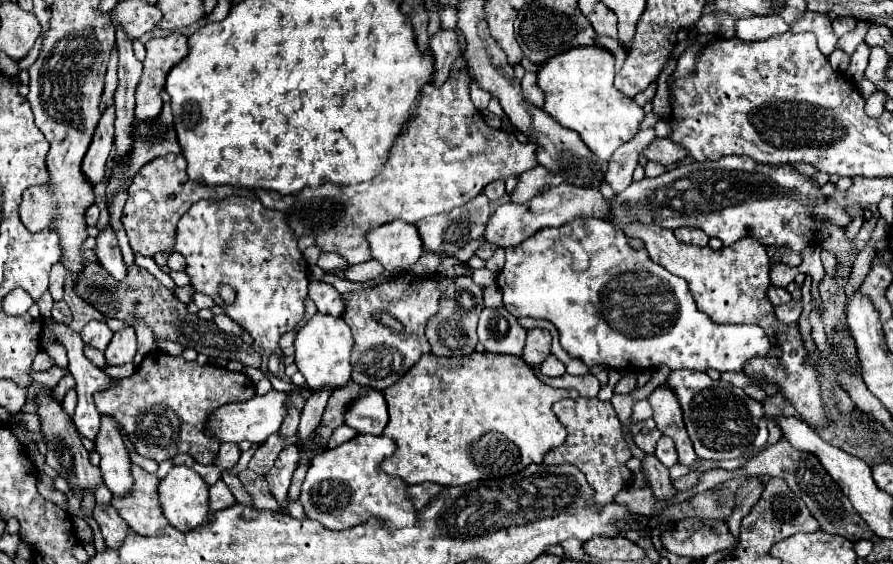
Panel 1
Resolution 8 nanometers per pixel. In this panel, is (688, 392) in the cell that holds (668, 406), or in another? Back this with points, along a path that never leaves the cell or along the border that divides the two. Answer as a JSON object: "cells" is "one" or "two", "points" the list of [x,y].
{"cells":"two","points":[[664,385],[667,385],[673,390],[674,395],[678,396],[682,413],[684,413],[684,425],[698,459]]}

